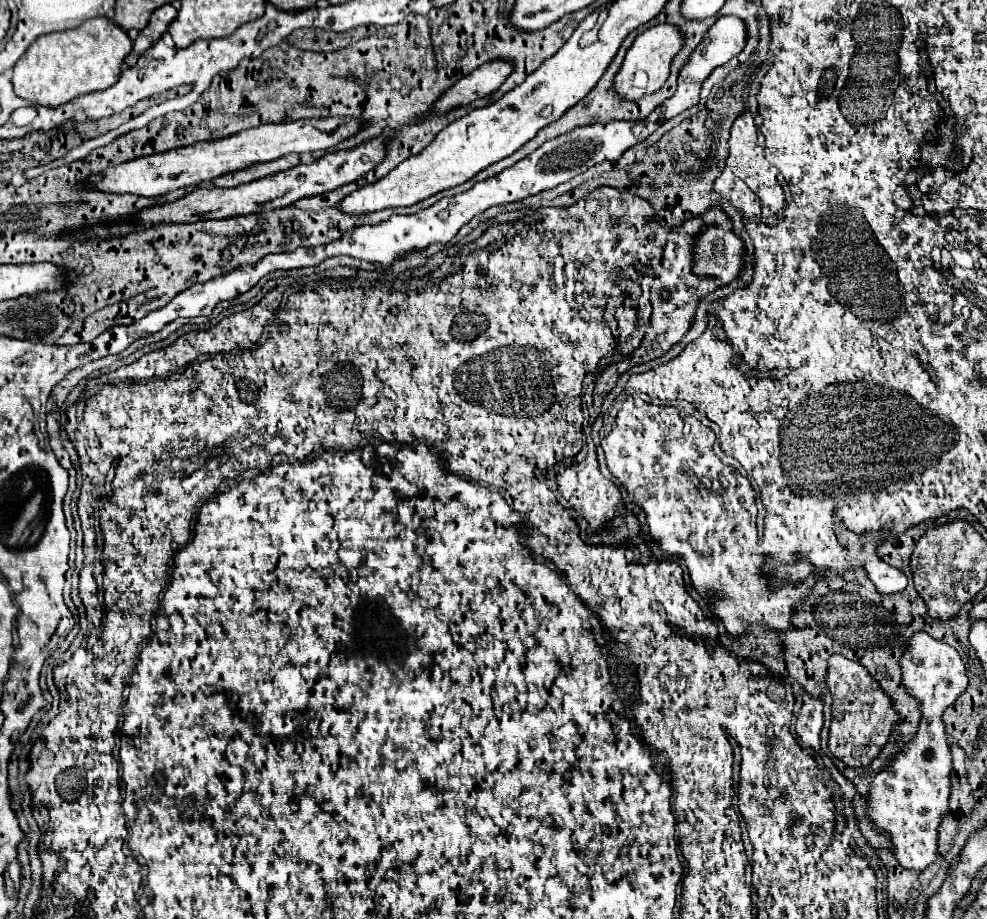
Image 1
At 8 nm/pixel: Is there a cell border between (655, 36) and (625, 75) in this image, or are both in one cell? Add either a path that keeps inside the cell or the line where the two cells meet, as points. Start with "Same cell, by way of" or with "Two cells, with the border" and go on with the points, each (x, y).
Same cell, by way of (639, 56)

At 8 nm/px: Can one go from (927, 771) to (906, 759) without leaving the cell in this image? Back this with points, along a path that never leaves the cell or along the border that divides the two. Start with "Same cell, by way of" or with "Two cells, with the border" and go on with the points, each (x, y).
Same cell, by way of (918, 763)

